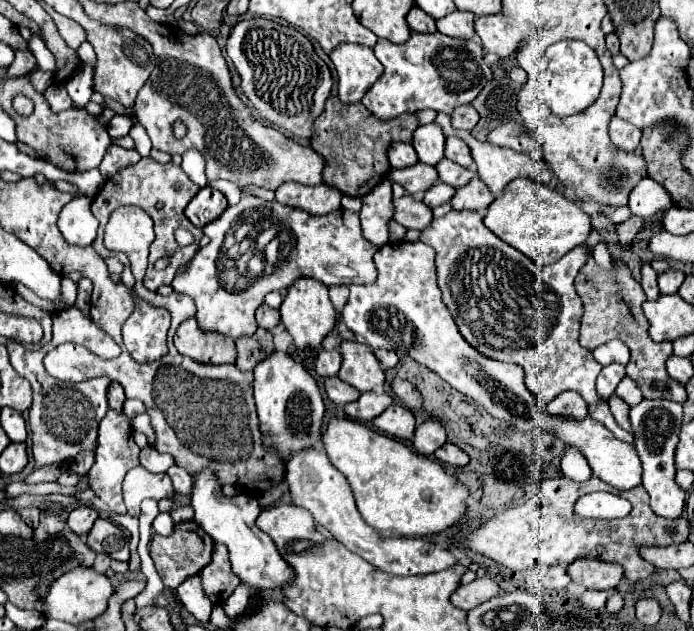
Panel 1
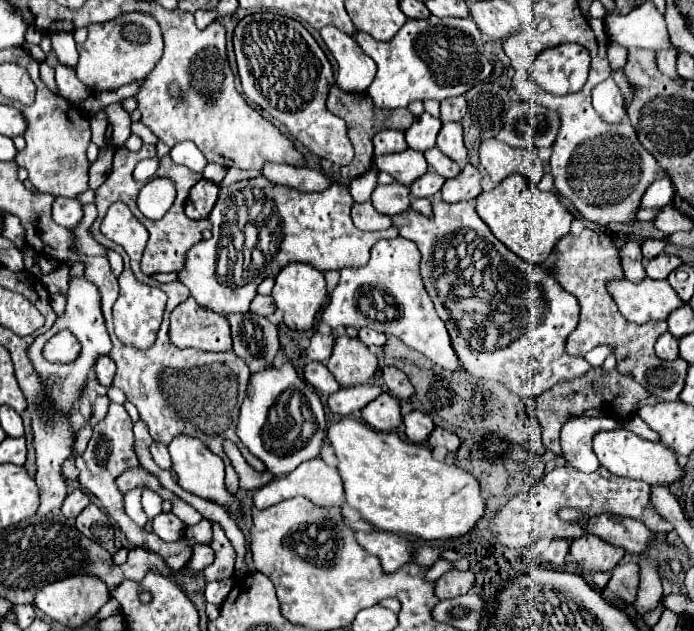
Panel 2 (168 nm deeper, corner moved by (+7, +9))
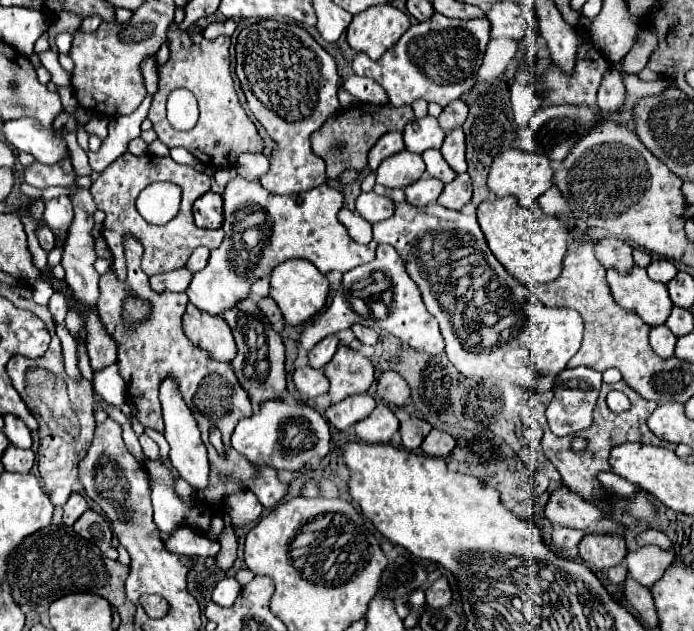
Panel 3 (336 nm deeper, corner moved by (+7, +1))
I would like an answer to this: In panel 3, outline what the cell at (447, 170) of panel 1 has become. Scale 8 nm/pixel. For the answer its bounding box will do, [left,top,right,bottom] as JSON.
[423,149,455,183]

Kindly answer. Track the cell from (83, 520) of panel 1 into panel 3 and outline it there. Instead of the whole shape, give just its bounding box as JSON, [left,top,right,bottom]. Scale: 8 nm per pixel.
[63,493,89,525]

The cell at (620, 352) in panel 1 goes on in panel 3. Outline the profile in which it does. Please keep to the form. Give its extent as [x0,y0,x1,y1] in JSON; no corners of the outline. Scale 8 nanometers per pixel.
[547,365,601,437]

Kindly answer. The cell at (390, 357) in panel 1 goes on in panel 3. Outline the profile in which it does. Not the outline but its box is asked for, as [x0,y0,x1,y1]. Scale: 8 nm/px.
[351,325,379,345]

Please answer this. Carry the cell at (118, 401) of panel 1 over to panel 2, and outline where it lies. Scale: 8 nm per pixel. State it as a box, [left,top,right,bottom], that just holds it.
[95,355,115,387]

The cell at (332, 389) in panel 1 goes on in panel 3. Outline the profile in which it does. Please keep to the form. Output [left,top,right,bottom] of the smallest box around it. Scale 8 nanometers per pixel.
[293,367,329,397]

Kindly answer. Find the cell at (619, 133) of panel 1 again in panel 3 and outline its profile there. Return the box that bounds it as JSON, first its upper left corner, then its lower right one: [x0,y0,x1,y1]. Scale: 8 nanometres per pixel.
[597,67,625,113]

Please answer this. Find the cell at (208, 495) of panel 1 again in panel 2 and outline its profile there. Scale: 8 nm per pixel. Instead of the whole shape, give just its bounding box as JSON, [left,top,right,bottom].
[169,435,241,515]

